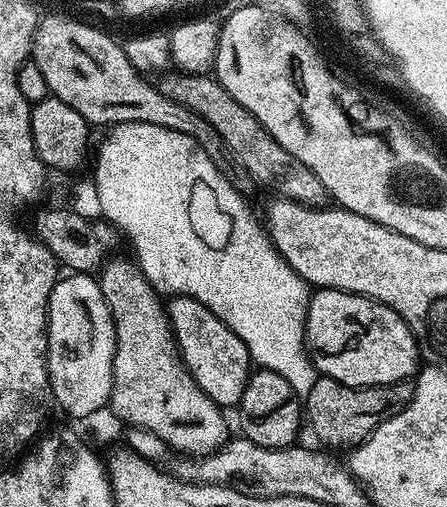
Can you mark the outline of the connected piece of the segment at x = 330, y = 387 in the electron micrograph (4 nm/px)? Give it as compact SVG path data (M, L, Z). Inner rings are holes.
M318 375L315 386L303 397L303 412L307 424L325 444L333 448L352 449L361 444L383 422L399 414L413 400L412 379L400 380L397 384L380 384L374 388L343 386L335 378Z

